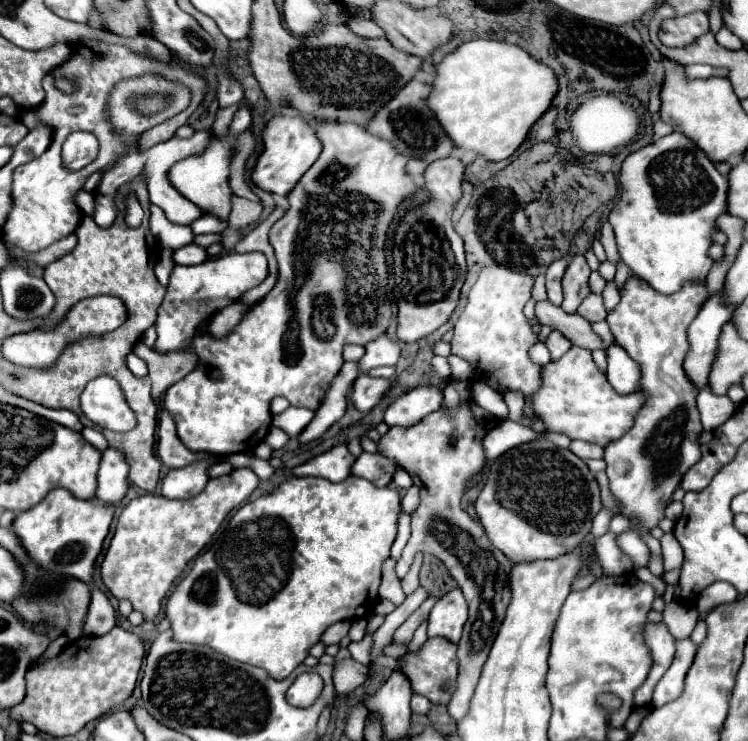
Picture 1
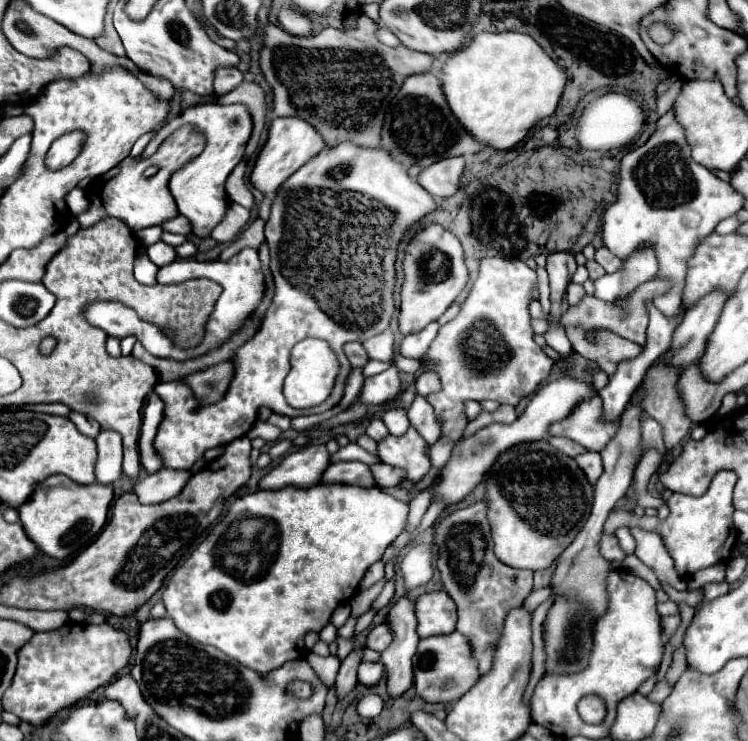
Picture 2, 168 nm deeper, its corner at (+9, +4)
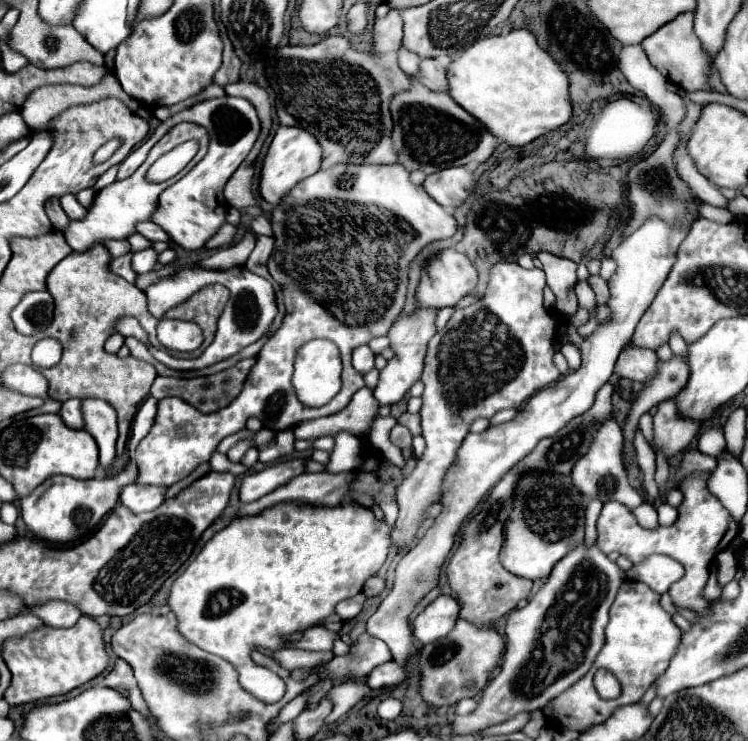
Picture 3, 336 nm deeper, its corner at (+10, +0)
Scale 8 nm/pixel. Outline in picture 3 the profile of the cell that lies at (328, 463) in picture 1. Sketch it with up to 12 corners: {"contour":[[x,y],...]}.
{"contour":[[288,459],[242,479],[242,503],[258,501],[306,471]]}

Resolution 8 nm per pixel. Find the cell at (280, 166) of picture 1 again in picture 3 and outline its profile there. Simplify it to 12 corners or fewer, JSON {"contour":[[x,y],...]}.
{"contour":[[278,127],[258,191],[276,205],[320,169],[322,149],[300,127]]}

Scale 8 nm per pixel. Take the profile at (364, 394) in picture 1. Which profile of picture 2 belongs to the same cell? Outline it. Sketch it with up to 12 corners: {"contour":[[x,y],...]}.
{"contour":[[399,369],[365,379],[359,401],[383,405],[401,393]]}

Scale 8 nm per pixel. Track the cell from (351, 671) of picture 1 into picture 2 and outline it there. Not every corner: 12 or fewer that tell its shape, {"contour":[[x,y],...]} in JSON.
{"contour":[[377,663],[359,665],[359,683],[379,683],[385,667]]}

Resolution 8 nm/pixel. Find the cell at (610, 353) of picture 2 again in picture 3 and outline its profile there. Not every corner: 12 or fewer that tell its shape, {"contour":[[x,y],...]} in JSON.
{"contour":[[642,347],[622,349],[614,373],[644,383],[658,357]]}

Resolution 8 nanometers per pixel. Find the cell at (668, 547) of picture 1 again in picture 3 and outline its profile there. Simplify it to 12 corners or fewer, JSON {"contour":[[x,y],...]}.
{"contour":[[717,564],[712,565],[709,579],[703,589],[708,600],[721,597],[718,585]]}

